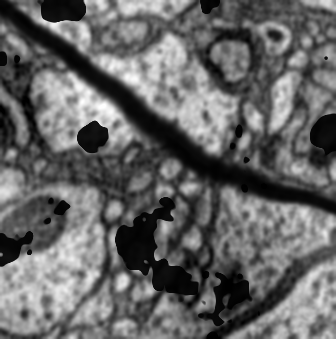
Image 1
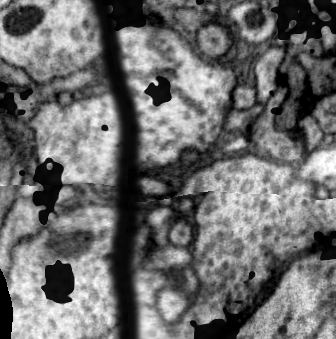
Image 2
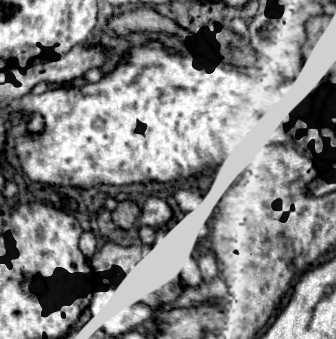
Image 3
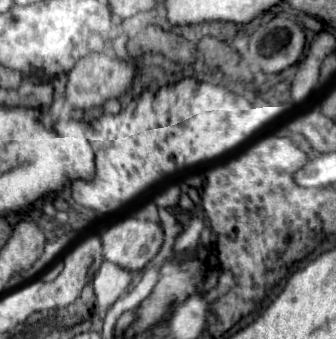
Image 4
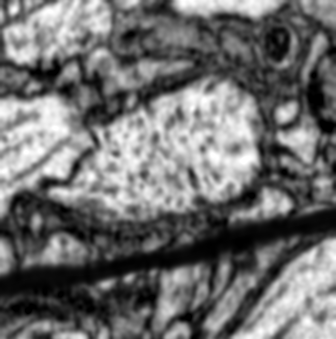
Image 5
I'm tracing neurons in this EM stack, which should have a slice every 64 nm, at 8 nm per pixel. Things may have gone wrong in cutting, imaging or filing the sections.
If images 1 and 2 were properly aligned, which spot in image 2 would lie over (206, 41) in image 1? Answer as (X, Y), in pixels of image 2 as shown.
(190, 19)

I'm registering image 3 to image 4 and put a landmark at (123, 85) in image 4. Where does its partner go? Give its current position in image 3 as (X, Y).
(119, 59)

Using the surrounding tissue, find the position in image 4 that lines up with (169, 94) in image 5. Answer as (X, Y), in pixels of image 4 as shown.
(155, 108)

